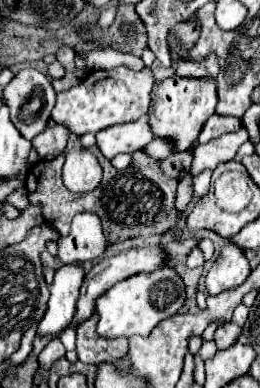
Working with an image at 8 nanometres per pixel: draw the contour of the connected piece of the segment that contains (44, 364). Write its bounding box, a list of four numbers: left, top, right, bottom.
[38,338,66,370]

